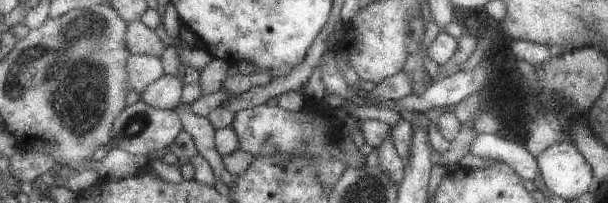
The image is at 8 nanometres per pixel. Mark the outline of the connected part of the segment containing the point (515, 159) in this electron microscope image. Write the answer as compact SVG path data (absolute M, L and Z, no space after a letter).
M507 133L501 137L498 134L478 134L471 144L470 153L507 164L521 179L533 181L539 172L535 156L525 148L525 144L511 139Z

